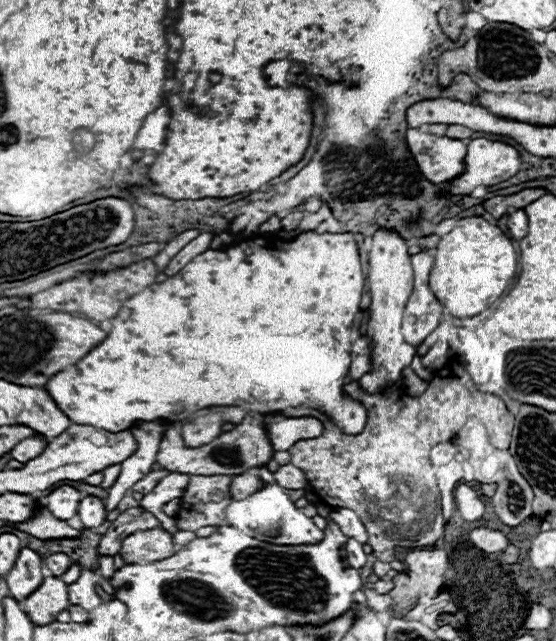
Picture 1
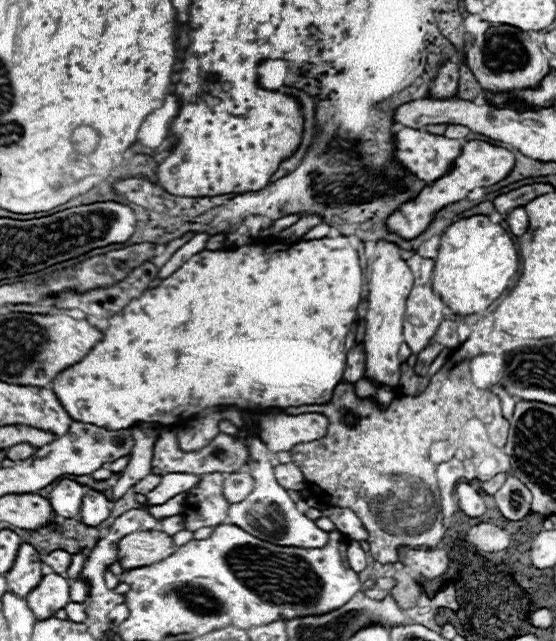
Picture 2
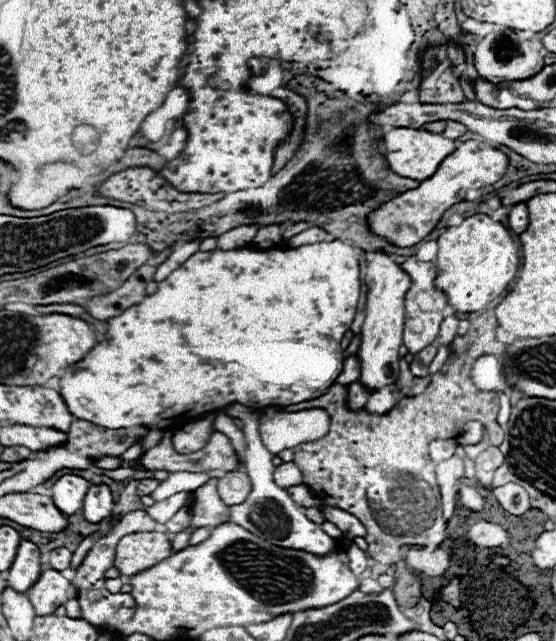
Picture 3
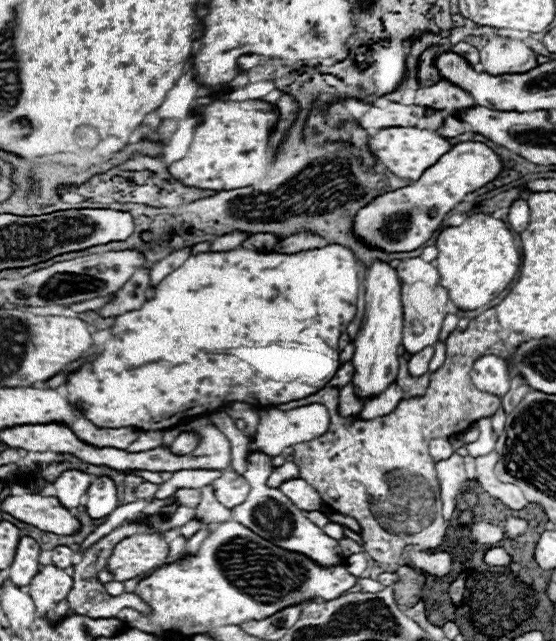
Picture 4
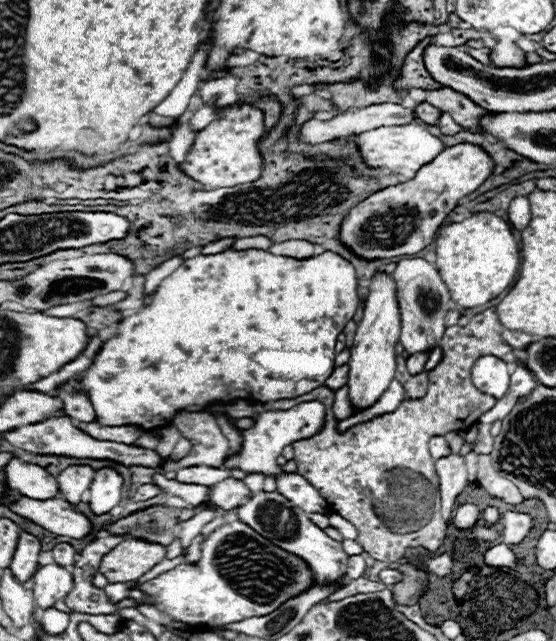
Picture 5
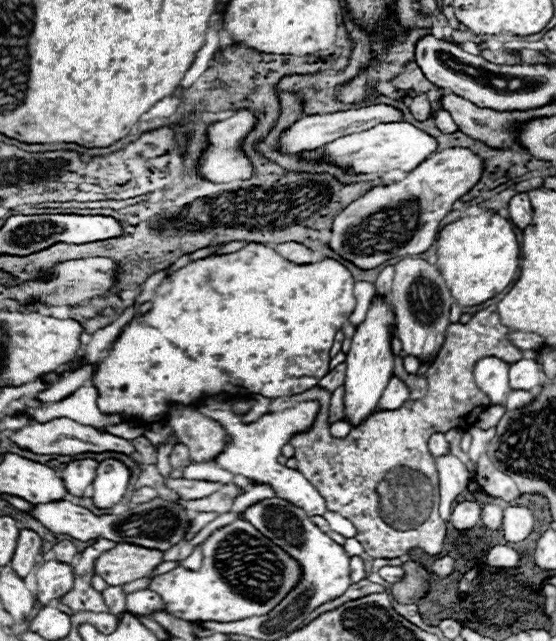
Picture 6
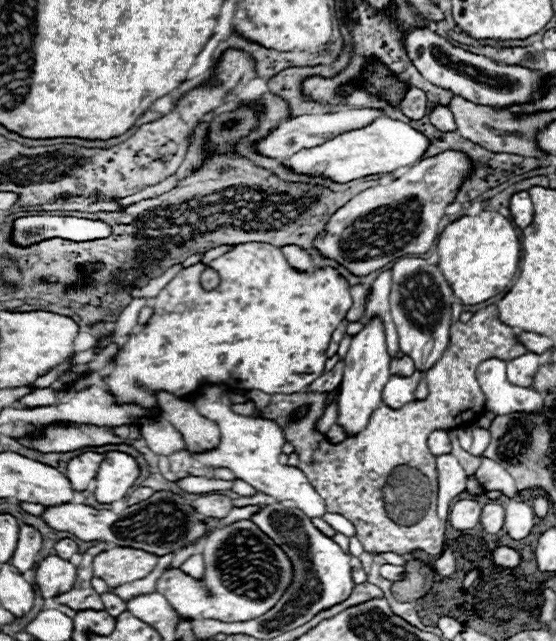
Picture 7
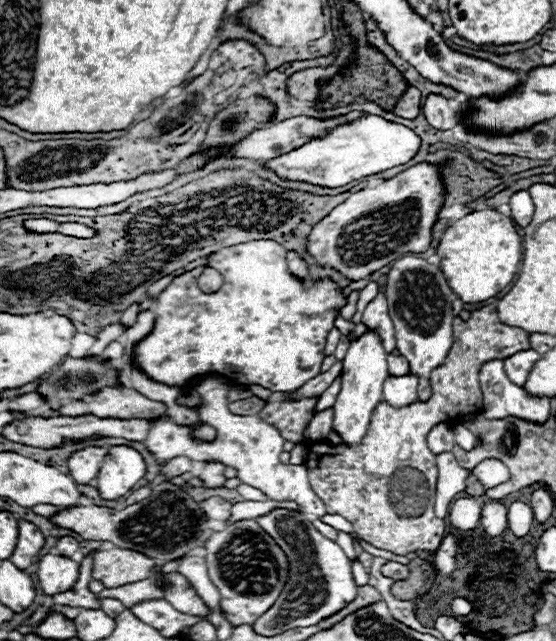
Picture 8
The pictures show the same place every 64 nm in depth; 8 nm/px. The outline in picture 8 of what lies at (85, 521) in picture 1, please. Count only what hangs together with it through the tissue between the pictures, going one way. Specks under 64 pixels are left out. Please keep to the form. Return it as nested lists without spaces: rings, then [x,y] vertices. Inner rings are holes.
[[[112,446],[96,476],[100,496],[116,500],[128,494],[145,473],[146,462],[138,450],[130,446]]]

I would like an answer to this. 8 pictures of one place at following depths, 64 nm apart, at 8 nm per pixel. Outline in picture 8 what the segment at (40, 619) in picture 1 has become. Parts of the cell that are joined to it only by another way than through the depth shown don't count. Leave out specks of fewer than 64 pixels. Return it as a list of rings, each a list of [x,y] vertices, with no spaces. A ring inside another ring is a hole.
[[[46,554],[38,562],[38,582],[42,590],[52,596],[58,592],[66,592],[74,586],[78,580],[78,570],[80,564],[74,562],[72,558],[58,556],[58,554]]]

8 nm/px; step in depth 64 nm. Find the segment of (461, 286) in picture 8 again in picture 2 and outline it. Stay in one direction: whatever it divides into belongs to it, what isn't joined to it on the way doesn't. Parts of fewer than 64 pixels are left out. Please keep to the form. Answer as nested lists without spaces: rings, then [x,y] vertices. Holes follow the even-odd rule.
[[[470,216],[452,224],[440,238],[432,286],[454,314],[476,314],[486,310],[518,272],[520,260],[514,240],[488,216]]]

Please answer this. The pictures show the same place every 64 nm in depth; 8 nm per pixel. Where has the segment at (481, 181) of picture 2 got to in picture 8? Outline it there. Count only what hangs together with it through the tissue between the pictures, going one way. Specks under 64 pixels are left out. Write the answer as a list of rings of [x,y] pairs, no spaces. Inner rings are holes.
[[[416,164],[338,204],[326,218],[314,224],[306,238],[306,250],[320,266],[330,266],[348,280],[362,280],[382,266],[402,258],[402,254],[428,250],[430,232],[442,202],[438,168],[432,164]]]

